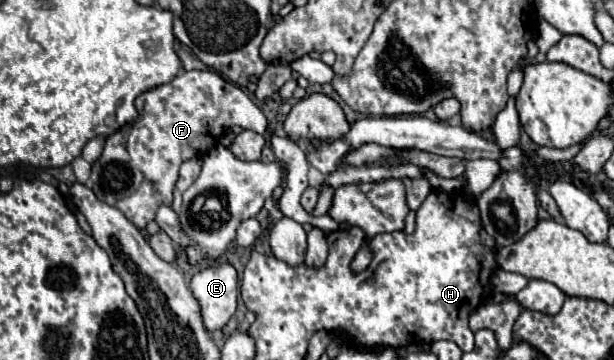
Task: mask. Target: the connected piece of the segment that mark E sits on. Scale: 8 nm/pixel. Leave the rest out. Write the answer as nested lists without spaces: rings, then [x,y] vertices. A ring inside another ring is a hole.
[[[212,265],[194,273],[188,283],[194,299],[200,303],[200,315],[206,331],[222,329],[236,311],[238,273],[232,265]]]

